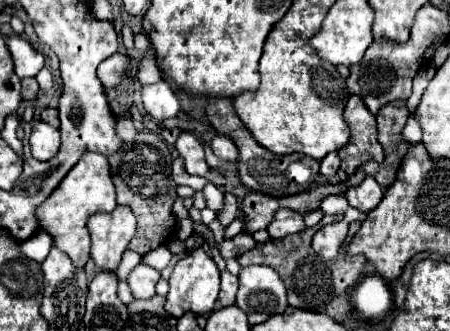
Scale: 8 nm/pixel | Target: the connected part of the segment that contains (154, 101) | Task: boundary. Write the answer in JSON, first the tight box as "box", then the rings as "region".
{"box":[141,80,181,122],"region":[[[165,80],[151,84],[151,86],[143,86],[141,96],[143,96],[145,112],[157,122],[173,118],[181,110],[181,104],[179,104],[175,92],[171,90],[171,86]]]}

